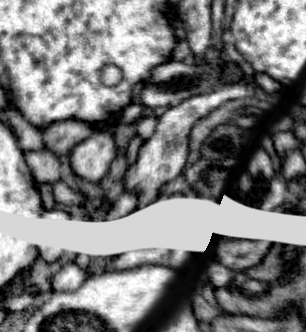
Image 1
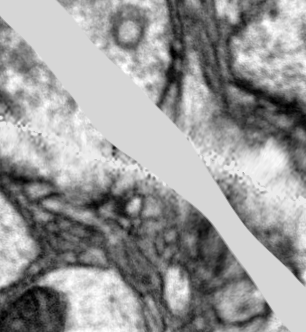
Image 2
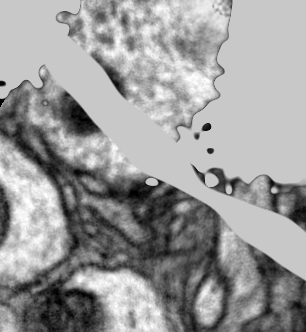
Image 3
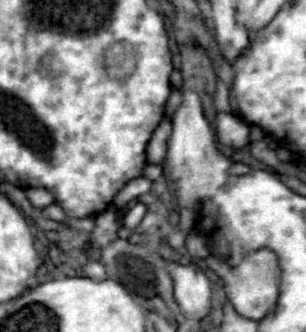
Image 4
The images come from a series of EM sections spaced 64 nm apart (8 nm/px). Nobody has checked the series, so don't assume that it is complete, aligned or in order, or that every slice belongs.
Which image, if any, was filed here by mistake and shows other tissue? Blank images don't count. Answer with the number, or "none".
none

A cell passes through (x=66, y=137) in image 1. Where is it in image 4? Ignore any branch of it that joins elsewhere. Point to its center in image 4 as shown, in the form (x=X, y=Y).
(x=42, y=199)

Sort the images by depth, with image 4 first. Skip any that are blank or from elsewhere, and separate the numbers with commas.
4, 2, 3, 1

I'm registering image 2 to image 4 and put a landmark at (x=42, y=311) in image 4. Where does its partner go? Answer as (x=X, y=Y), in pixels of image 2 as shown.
(x=44, y=298)

